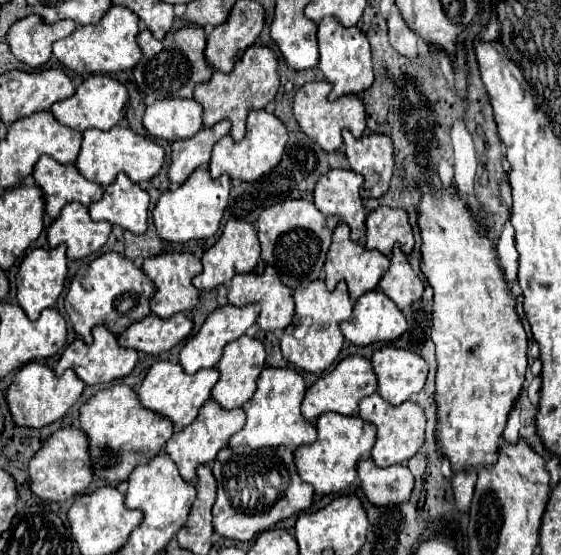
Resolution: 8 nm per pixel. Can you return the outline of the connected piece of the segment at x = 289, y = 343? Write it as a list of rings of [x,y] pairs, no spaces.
[[[313,280],[307,286],[299,286],[293,294],[295,298],[295,318],[311,318],[311,326],[305,334],[305,338],[293,338],[291,334],[285,334],[281,338],[281,350],[283,356],[295,366],[305,372],[323,372],[327,370],[335,358],[339,356],[339,350],[343,346],[343,334],[339,330],[339,324],[347,318],[351,318],[353,300],[349,298],[349,290],[345,282],[339,282],[335,290],[327,290],[323,280]]]

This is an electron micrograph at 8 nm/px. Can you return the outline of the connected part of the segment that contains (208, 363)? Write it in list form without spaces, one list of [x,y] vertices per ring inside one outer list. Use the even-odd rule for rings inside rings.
[[[227,304],[227,306],[221,306],[215,312],[211,312],[207,316],[205,324],[201,326],[201,330],[193,338],[187,340],[187,344],[183,346],[183,350],[179,354],[179,362],[181,362],[183,370],[187,374],[195,374],[201,368],[213,368],[213,366],[217,366],[219,358],[223,354],[223,348],[229,342],[241,338],[245,334],[245,330],[257,320],[257,316],[259,316],[259,306],[257,304],[249,304],[249,306],[243,306],[243,308]]]

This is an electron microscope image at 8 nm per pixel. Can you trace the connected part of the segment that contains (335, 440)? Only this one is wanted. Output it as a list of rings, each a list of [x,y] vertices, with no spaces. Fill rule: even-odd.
[[[323,414],[317,420],[317,440],[295,450],[297,472],[315,488],[315,494],[333,494],[357,482],[357,462],[365,458],[375,444],[375,426],[369,426],[361,416]]]

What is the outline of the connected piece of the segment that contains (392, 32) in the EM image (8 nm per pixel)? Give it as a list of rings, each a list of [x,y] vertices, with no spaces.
[[[393,6],[389,16],[389,42],[393,48],[403,54],[409,60],[415,60],[419,56],[419,38],[405,26],[405,20],[401,18],[397,6]]]

